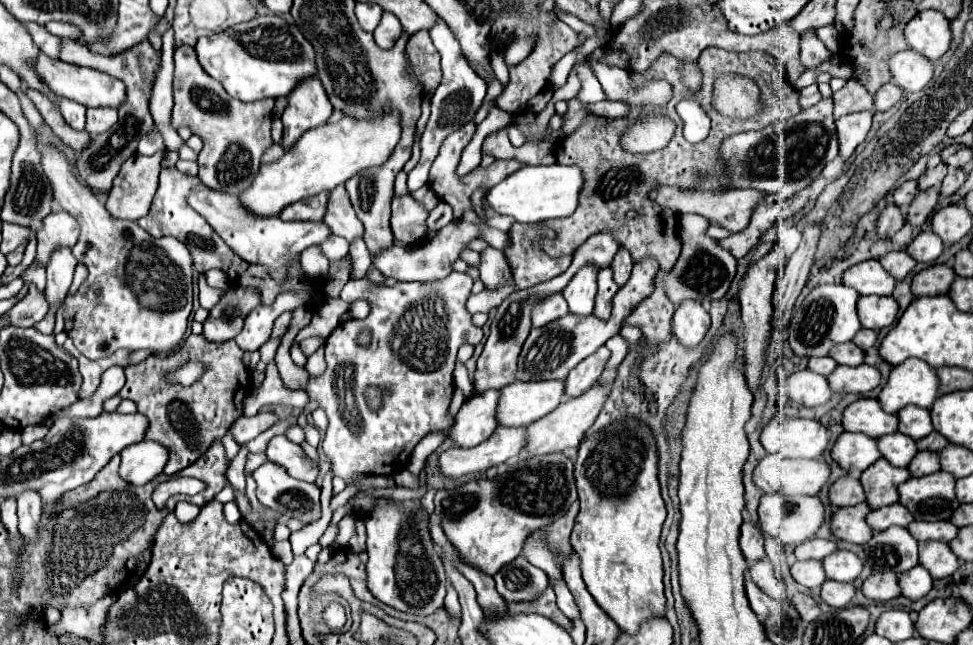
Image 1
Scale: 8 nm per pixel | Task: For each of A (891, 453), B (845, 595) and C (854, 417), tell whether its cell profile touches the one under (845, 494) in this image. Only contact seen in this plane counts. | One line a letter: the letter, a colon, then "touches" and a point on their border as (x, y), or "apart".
A: apart
B: apart
C: apart

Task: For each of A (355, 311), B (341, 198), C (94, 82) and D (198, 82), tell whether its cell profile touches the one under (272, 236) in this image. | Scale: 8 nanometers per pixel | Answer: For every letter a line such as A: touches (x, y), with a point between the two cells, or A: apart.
A: apart
B: touches (327, 226)
C: apart
D: touches (218, 190)

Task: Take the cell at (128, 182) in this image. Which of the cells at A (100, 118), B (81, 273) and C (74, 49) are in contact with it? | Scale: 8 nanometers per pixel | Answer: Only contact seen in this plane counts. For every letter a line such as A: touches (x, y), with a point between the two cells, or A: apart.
A: apart
B: apart
C: touches (119, 171)

